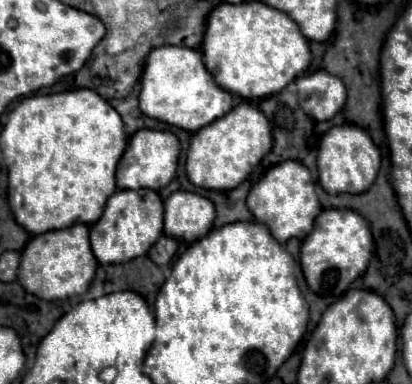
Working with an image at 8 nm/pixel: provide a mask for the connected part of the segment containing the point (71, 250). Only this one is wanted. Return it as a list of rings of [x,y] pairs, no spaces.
[[[72,225],[60,231],[48,231],[42,235],[34,235],[26,249],[22,251],[22,261],[18,269],[18,281],[22,287],[44,301],[64,301],[68,297],[86,293],[94,273],[96,273],[98,261],[92,255],[90,243],[88,243],[88,225]]]

